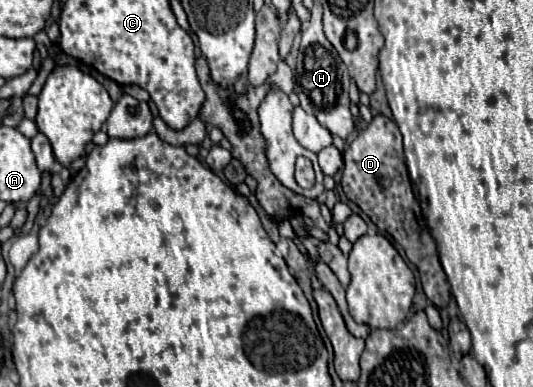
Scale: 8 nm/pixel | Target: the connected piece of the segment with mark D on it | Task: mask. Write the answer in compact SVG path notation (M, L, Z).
M375 115L371 123L349 143L343 151L343 175L341 187L349 201L357 203L365 215L381 229L387 231L395 241L401 243L405 255L419 269L421 285L425 295L437 305L445 307L451 299L447 275L439 263L435 241L431 239L429 227L421 215L421 207L413 195L411 179L405 165L403 143L399 127L385 115Z

